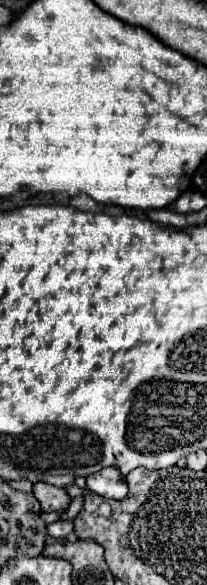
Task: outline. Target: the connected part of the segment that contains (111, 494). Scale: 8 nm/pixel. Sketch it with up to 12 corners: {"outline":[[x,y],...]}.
{"outline":[[115,467],[87,477],[87,489],[123,499],[127,483]]}

